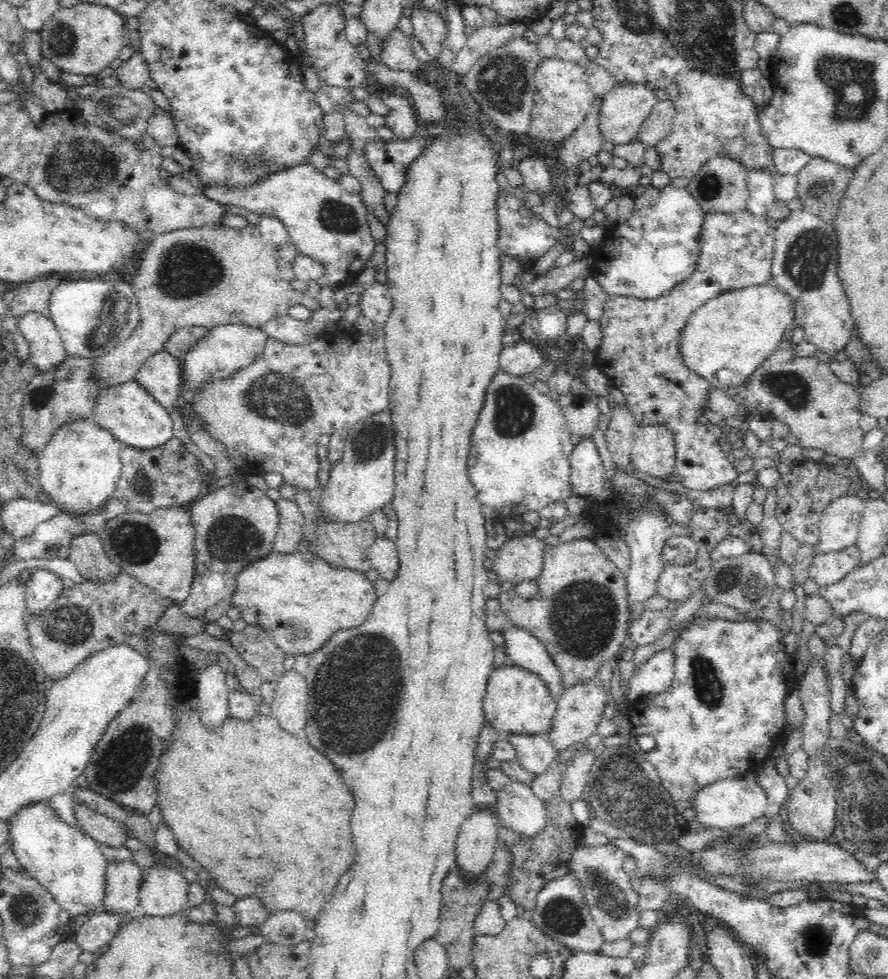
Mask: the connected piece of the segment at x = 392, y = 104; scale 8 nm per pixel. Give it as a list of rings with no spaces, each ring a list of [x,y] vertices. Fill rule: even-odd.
[[[378,91],[379,98],[393,111],[391,116],[386,117],[386,125],[394,134],[394,141],[408,141],[414,137],[419,130],[420,123],[414,116],[413,106],[408,104],[406,94],[398,92],[388,94],[388,92]]]

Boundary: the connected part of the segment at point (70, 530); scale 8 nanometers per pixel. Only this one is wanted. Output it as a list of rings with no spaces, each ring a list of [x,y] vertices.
[[[110,498],[105,508],[99,514],[88,514],[86,518],[74,518],[71,514],[60,513],[44,522],[41,522],[30,537],[14,542],[12,547],[13,557],[9,562],[30,560],[32,558],[64,559],[68,558],[72,538],[84,534],[84,532],[97,532],[108,520],[127,510],[125,500]]]

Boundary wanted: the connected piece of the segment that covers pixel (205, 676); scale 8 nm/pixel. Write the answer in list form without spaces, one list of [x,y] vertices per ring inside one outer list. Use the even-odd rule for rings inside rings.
[[[215,665],[207,669],[204,673],[200,674],[197,679],[197,686],[195,693],[198,697],[197,713],[199,714],[202,725],[207,730],[221,730],[224,722],[229,717],[229,692],[230,687],[226,685],[225,673],[222,667]]]

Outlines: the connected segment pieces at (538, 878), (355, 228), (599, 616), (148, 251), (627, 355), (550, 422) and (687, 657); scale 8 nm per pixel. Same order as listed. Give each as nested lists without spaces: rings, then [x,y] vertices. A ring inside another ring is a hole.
[[[559,794],[552,797],[550,800],[545,801],[545,807],[547,810],[547,821],[544,828],[537,832],[534,836],[526,837],[522,833],[514,831],[510,827],[499,827],[498,830],[498,842],[506,843],[508,847],[514,852],[514,862],[512,862],[512,868],[510,868],[512,885],[510,885],[510,892],[508,896],[513,900],[516,905],[521,905],[528,910],[533,910],[536,906],[536,898],[540,891],[548,885],[550,882],[556,881],[558,878],[565,878],[569,872],[569,864],[575,850],[582,845],[584,840],[585,826],[578,822],[578,819],[573,815],[571,811],[571,803],[564,800]]]
[[[311,164],[271,175],[245,190],[228,191],[214,186],[203,188],[205,195],[212,200],[279,218],[286,225],[298,252],[322,264],[323,273],[317,280],[321,287],[345,287],[356,282],[376,250],[377,242],[370,229],[361,194],[346,191],[341,184],[327,178]]]
[[[582,536],[556,546],[546,546],[543,558],[543,570],[538,575],[538,596],[522,599],[514,591],[514,586],[504,581],[498,601],[501,603],[507,620],[516,628],[526,629],[540,639],[553,657],[565,678],[566,688],[586,682],[596,677],[599,669],[606,663],[618,659],[622,644],[628,641],[631,626],[629,603],[627,602],[627,575],[623,574],[614,563],[606,557],[593,538]]]
[[[252,224],[240,229],[210,226],[154,233],[152,240],[143,248],[142,255],[138,258],[138,266],[131,282],[140,307],[140,324],[128,340],[110,350],[108,354],[93,359],[93,386],[100,391],[135,380],[144,361],[150,358],[150,355],[160,352],[171,334],[179,328],[200,325],[209,329],[222,323],[242,323],[260,328],[270,320],[288,315],[288,309],[294,304],[303,304],[312,310],[318,309],[316,299],[307,292],[297,292],[290,286],[290,281],[278,275],[279,249],[260,234],[257,225]]]
[[[742,211],[736,212],[734,214],[718,214],[717,212],[708,212],[706,214],[706,220],[704,221],[704,226],[702,226],[702,236],[700,236],[701,250],[700,259],[698,262],[698,269],[692,274],[692,278],[682,282],[681,285],[676,286],[670,294],[664,294],[664,296],[652,299],[641,299],[637,300],[634,297],[627,297],[626,295],[618,294],[608,294],[607,299],[603,304],[603,314],[599,318],[600,323],[602,323],[602,331],[604,331],[604,340],[600,344],[600,348],[597,349],[596,353],[596,364],[606,373],[610,380],[610,385],[618,388],[626,397],[628,401],[628,406],[632,409],[634,417],[636,417],[636,422],[639,425],[647,425],[654,423],[664,423],[670,428],[674,429],[674,435],[676,435],[677,442],[677,458],[675,464],[674,473],[678,473],[680,477],[680,483],[688,488],[694,488],[698,490],[710,490],[726,483],[734,484],[738,478],[738,470],[734,468],[733,459],[722,451],[722,431],[718,425],[704,425],[698,423],[698,418],[703,415],[702,408],[706,406],[706,400],[708,400],[708,394],[710,394],[710,389],[713,387],[709,382],[706,382],[698,374],[688,370],[686,365],[683,364],[681,360],[681,354],[679,354],[679,338],[681,337],[681,330],[683,326],[686,326],[687,318],[701,306],[704,306],[708,301],[716,298],[720,293],[725,293],[726,291],[743,289],[748,286],[760,286],[766,285],[771,279],[771,266],[773,263],[773,255],[775,252],[775,227],[771,227],[764,217],[754,216],[751,212]]]
[[[499,369],[472,430],[468,456],[468,474],[476,487],[484,516],[504,520],[514,515],[526,516],[530,511],[540,511],[554,502],[564,502],[573,494],[569,458],[574,447],[572,433],[560,406],[535,389],[533,384],[528,384],[523,376],[506,374]]]
[[[714,618],[684,622],[683,625],[684,630],[672,644],[675,649],[673,683],[666,690],[636,700],[626,713],[632,725],[629,749],[656,767],[662,785],[672,795],[678,814],[694,806],[699,788],[751,771],[754,764],[765,758],[783,739],[785,700],[798,677],[794,656],[788,654],[780,643],[785,634],[771,622],[732,622]],[[644,735],[656,740],[655,747],[649,752],[642,752],[638,745],[638,738]]]

